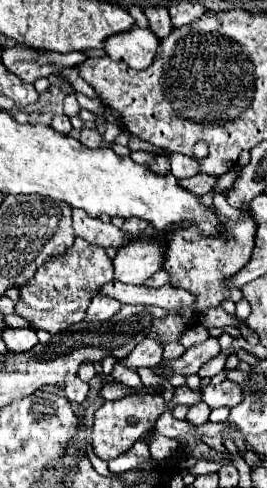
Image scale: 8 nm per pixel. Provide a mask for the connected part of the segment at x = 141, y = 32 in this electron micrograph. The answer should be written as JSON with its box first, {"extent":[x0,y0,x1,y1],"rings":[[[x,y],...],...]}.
{"extent":[103,27,159,69],"rings":[[[131,27],[131,31],[111,35],[103,43],[103,49],[111,59],[127,63],[133,69],[149,67],[155,59],[157,47],[159,39],[149,29],[141,27]]]}

